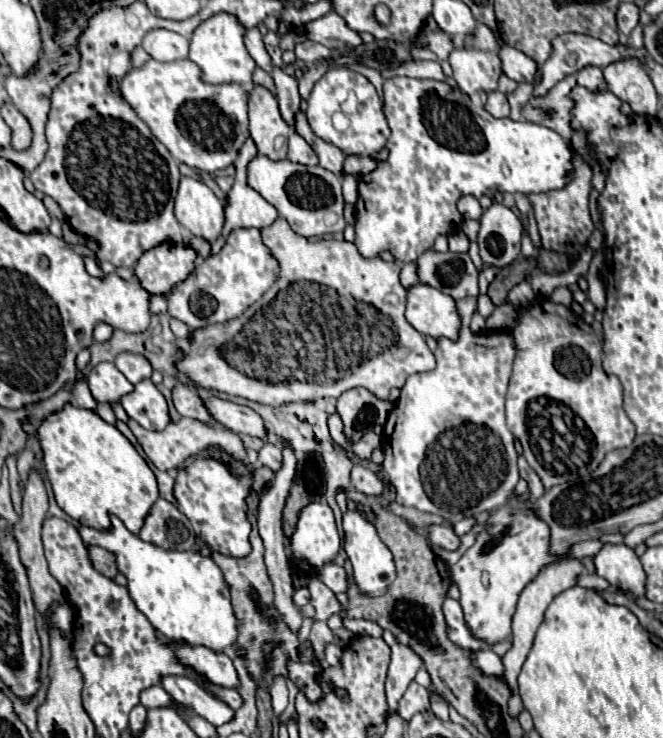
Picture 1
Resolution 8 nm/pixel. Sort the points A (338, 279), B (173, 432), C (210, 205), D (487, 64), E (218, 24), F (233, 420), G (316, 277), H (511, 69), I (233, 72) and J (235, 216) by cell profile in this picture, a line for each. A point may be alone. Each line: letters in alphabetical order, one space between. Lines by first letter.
A G
B
C
D
E I
F
H
J

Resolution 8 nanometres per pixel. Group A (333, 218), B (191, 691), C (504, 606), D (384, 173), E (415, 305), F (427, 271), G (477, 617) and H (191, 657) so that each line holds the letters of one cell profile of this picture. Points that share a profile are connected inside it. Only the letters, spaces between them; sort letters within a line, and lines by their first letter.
A
B
C G
D
E
F
H

